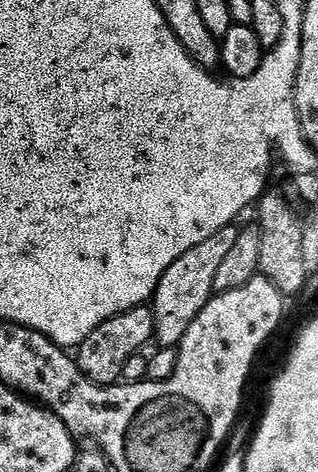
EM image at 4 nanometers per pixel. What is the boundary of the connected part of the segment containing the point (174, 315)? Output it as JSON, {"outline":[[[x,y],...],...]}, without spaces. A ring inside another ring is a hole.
{"outline":[[[234,225],[220,229],[220,233],[212,233],[208,241],[200,241],[200,245],[188,249],[184,257],[176,257],[176,261],[168,265],[168,273],[160,277],[160,285],[156,285],[152,300],[154,339],[158,347],[177,348],[184,333],[188,333],[188,325],[192,325],[200,309],[208,305],[208,301],[215,294],[216,272],[234,247],[238,233],[239,228]]]}

